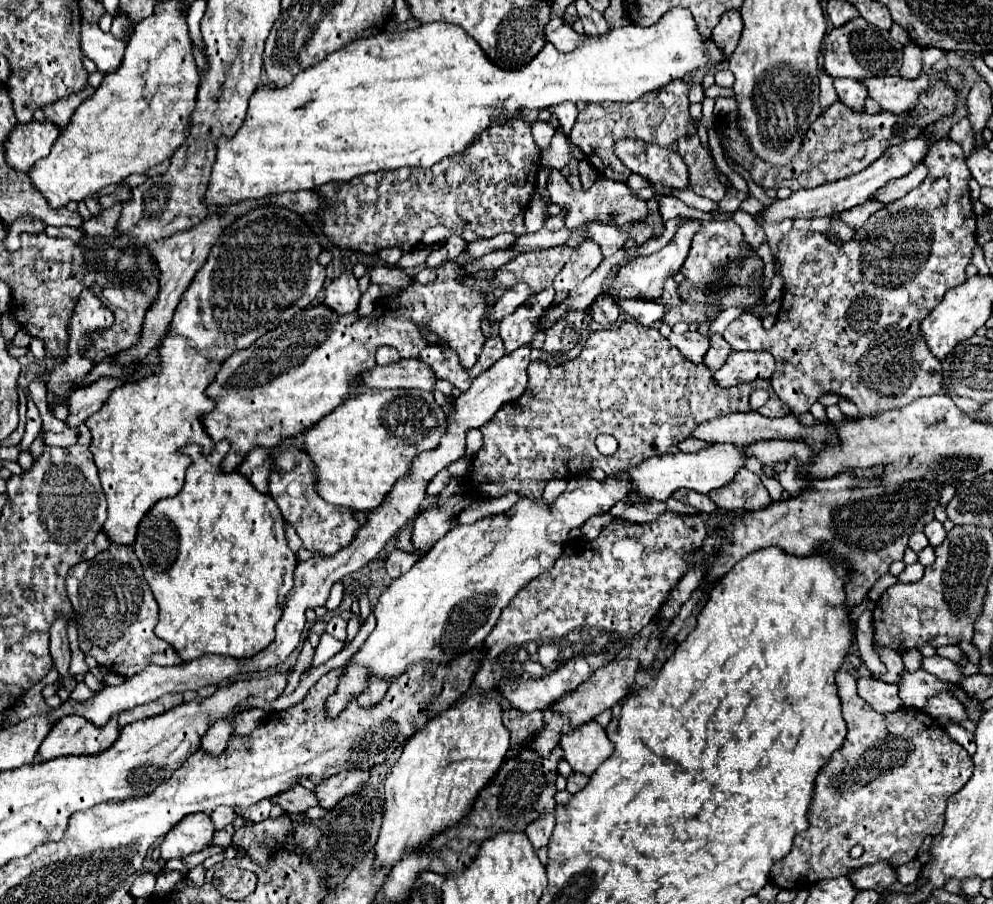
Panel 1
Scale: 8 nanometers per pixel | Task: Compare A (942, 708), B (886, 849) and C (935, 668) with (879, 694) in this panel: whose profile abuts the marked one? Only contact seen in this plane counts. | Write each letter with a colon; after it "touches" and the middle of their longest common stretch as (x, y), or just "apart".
A: apart
B: touches (870, 704)
C: apart

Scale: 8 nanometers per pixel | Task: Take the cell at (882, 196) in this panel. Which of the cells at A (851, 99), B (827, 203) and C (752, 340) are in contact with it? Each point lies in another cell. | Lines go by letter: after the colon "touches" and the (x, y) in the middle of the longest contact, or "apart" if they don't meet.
A: apart
B: touches (894, 179)
C: touches (915, 188)

